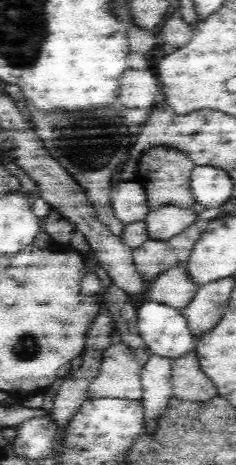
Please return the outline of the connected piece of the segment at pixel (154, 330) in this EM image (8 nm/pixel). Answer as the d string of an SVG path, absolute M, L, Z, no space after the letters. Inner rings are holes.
M146 301L138 307L136 319L136 327L152 353L170 359L192 353L196 343L182 311Z

